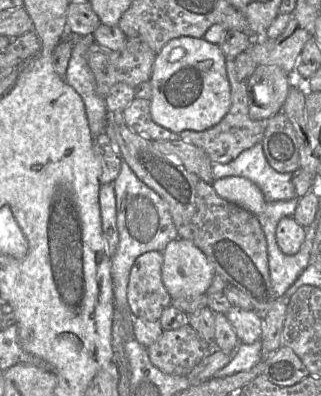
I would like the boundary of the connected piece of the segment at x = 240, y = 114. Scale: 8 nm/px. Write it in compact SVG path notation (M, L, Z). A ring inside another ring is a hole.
M226 58L226 70L231 89L231 107L225 117L215 126L204 131L184 130L180 138L202 149L213 164L227 164L236 159L243 151L262 142L267 120L253 120L249 116L248 83L237 77L235 59Z

